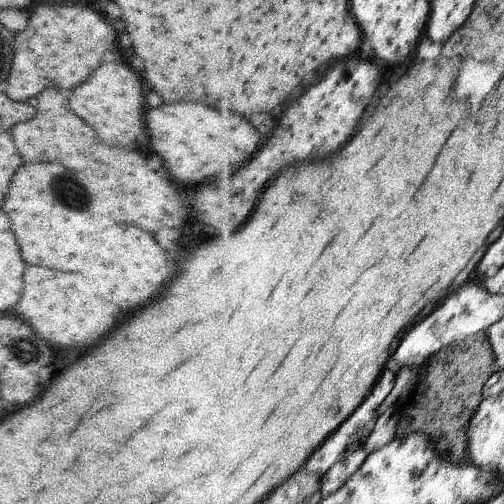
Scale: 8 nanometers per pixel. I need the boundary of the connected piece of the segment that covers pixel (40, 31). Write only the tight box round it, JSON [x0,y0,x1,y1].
[4,2,116,102]

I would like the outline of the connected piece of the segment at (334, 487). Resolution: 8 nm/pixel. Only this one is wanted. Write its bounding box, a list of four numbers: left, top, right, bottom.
[321,448,370,498]

